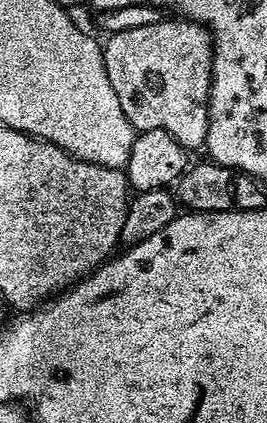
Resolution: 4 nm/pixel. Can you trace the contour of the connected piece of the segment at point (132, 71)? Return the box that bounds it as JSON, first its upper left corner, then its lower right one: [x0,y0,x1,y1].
[102,17,213,149]

